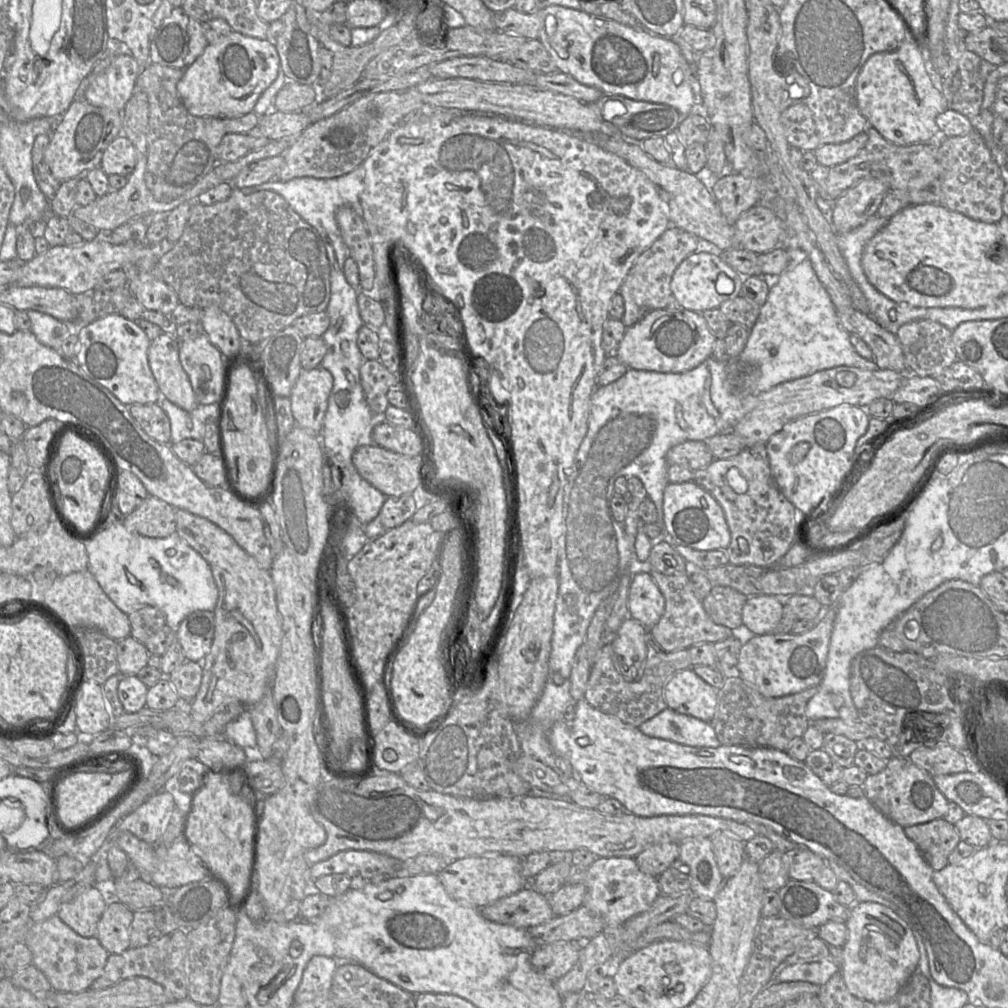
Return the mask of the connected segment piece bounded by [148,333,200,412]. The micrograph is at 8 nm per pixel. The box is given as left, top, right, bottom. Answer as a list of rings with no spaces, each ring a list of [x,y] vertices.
[[[162,333],[148,349],[148,361],[162,397],[191,412],[200,404],[179,359],[179,339]]]

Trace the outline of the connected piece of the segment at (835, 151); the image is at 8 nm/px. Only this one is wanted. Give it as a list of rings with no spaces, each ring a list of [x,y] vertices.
[[[863,131],[848,141],[822,145],[813,152],[818,164],[831,168],[855,157],[865,146],[867,140],[868,134]]]

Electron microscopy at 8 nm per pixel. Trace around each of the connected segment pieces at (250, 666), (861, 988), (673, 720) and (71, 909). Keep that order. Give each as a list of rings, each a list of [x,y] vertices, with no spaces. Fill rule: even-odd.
[[[176,509],[176,533],[209,564],[218,589],[214,637],[210,652],[202,661],[200,688],[190,703],[181,703],[187,705],[194,721],[204,723],[224,704],[241,702],[245,706],[252,706],[261,700],[268,687],[273,689],[273,675],[282,638],[281,616],[270,572],[262,569],[227,532],[206,518]]]
[[[855,902],[850,907],[845,925],[848,939],[842,948],[844,962],[841,974],[847,990],[854,997],[873,1003],[892,1000],[917,970],[920,953],[910,927],[894,911],[875,902]]]
[[[669,707],[638,728],[646,736],[686,746],[717,748],[721,745],[710,722],[678,713]]]
[[[92,886],[70,902],[64,903],[57,916],[78,935],[96,937],[97,925],[106,906],[101,892]]]

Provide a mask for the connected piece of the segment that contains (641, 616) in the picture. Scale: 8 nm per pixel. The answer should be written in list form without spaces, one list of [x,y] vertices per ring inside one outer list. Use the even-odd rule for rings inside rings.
[[[648,572],[632,577],[628,595],[628,614],[648,628],[658,623],[665,611],[665,598]]]

